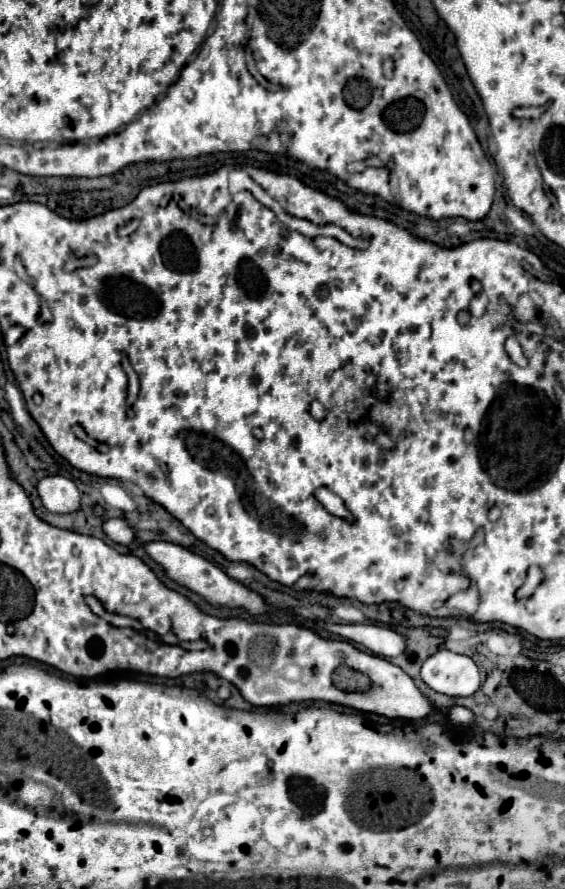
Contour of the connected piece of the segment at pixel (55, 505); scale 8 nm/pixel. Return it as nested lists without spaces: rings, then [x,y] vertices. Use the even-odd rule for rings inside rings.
[[[46,476],[36,488],[44,508],[54,514],[72,514],[80,508],[80,494],[70,478]]]

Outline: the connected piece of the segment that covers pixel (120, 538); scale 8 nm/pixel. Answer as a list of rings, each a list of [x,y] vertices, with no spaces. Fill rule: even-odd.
[[[108,518],[108,520],[104,520],[102,522],[102,530],[114,542],[128,544],[126,540],[134,538],[134,532],[132,532],[132,528],[128,526],[128,522],[124,518]]]

